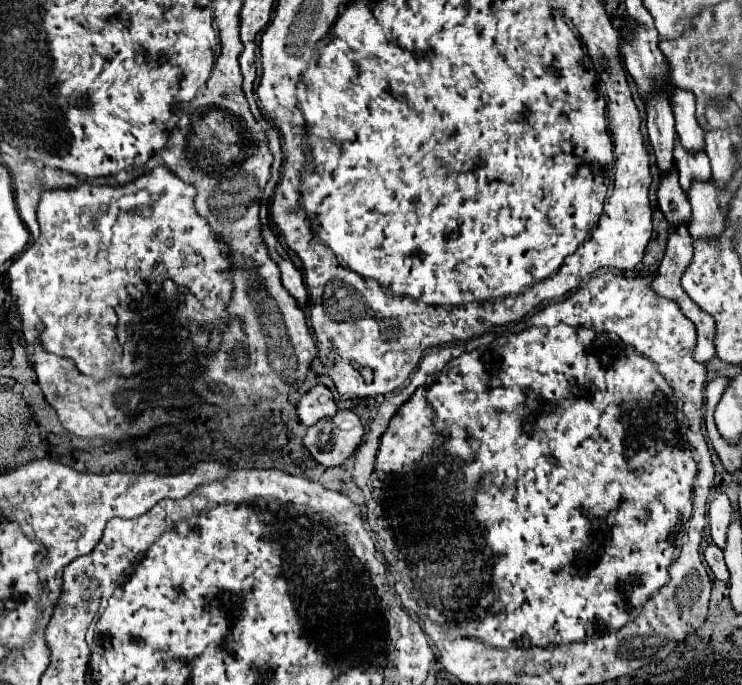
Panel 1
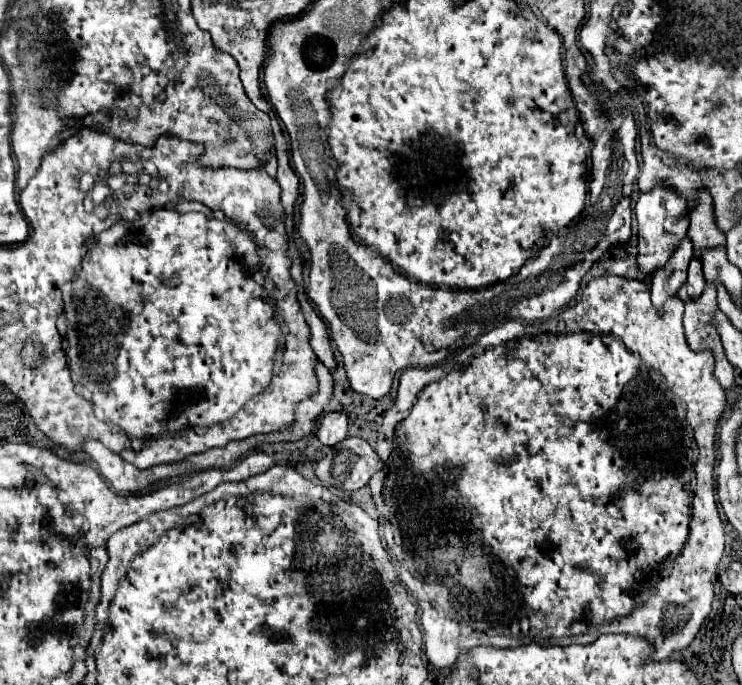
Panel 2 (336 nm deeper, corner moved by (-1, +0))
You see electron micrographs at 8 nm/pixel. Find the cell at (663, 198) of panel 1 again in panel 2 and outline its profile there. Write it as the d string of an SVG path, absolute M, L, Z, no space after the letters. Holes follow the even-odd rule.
M694 256L690 260L690 266L688 266L688 280L678 290L678 296L680 296L680 300L688 302L688 300L700 296L700 292L704 290L704 286L706 286L706 280L704 280L704 274L702 274L702 260Z

